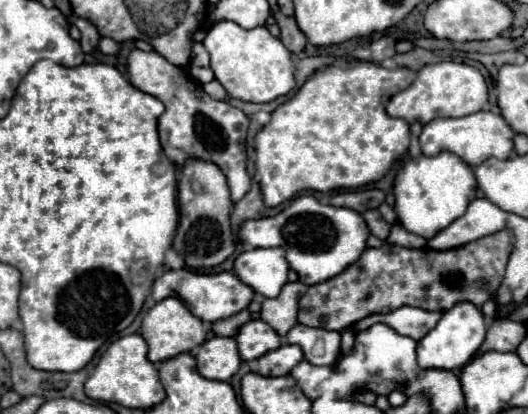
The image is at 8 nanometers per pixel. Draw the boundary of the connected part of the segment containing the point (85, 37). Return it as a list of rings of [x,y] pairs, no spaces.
[[[75,18],[77,22],[75,22],[75,26],[81,30],[81,48],[85,50],[85,52],[93,52],[93,50],[97,50],[97,44],[99,44],[99,32],[95,30],[95,26],[91,24],[91,22],[87,22],[87,20],[83,20],[83,18]]]

